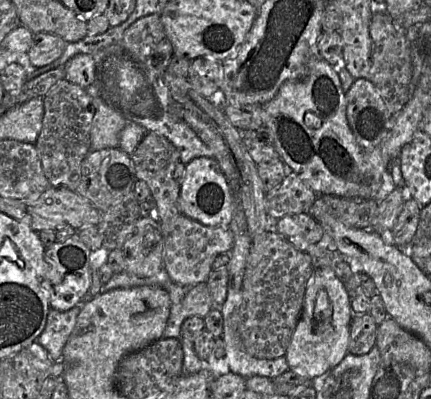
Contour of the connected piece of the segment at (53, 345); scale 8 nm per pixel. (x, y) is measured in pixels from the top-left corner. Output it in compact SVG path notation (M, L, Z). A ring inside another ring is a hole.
M82 304L68 311L50 309L46 326L36 342L47 350L53 362L62 361L64 347L76 326L81 308Z

